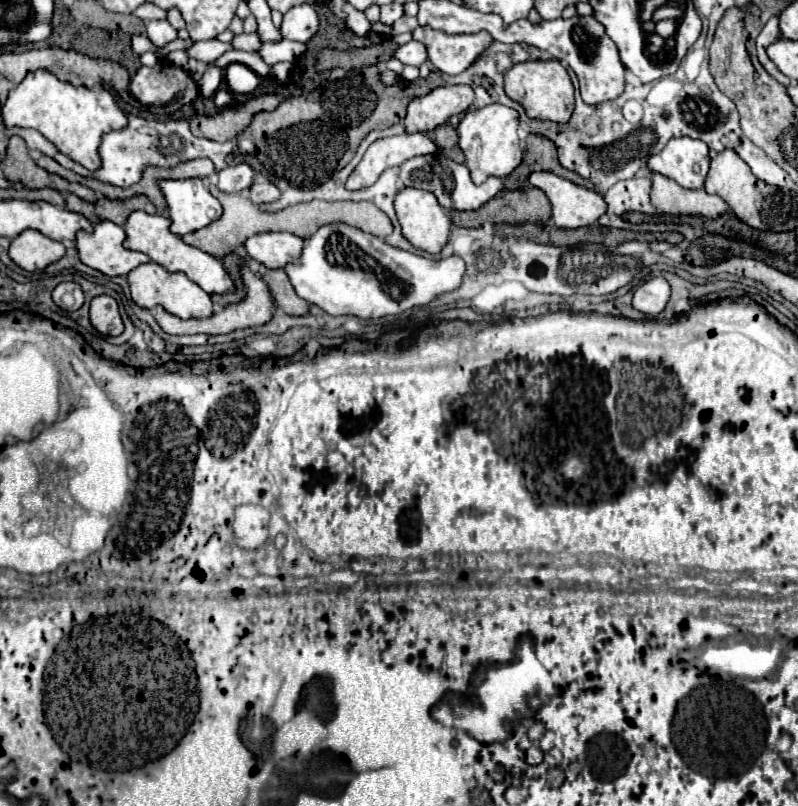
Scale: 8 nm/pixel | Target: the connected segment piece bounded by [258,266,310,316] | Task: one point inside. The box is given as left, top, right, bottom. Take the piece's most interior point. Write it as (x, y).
(283, 292)

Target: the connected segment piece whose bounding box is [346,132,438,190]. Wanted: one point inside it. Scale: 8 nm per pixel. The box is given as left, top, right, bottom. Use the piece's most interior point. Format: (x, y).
(387, 152)

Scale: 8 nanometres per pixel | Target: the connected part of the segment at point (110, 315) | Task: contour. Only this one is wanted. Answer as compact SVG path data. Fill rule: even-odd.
M96 296L90 302L90 322L102 336L118 336L124 330L118 304L110 296Z

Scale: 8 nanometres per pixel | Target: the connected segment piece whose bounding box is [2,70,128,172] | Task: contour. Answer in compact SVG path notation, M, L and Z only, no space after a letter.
M46 70L30 72L10 94L2 108L2 120L6 128L22 126L34 128L48 138L64 156L82 164L88 170L100 168L100 138L110 130L122 130L128 126L124 112L116 106L112 94L104 88L88 90L74 88L68 82L58 80Z

